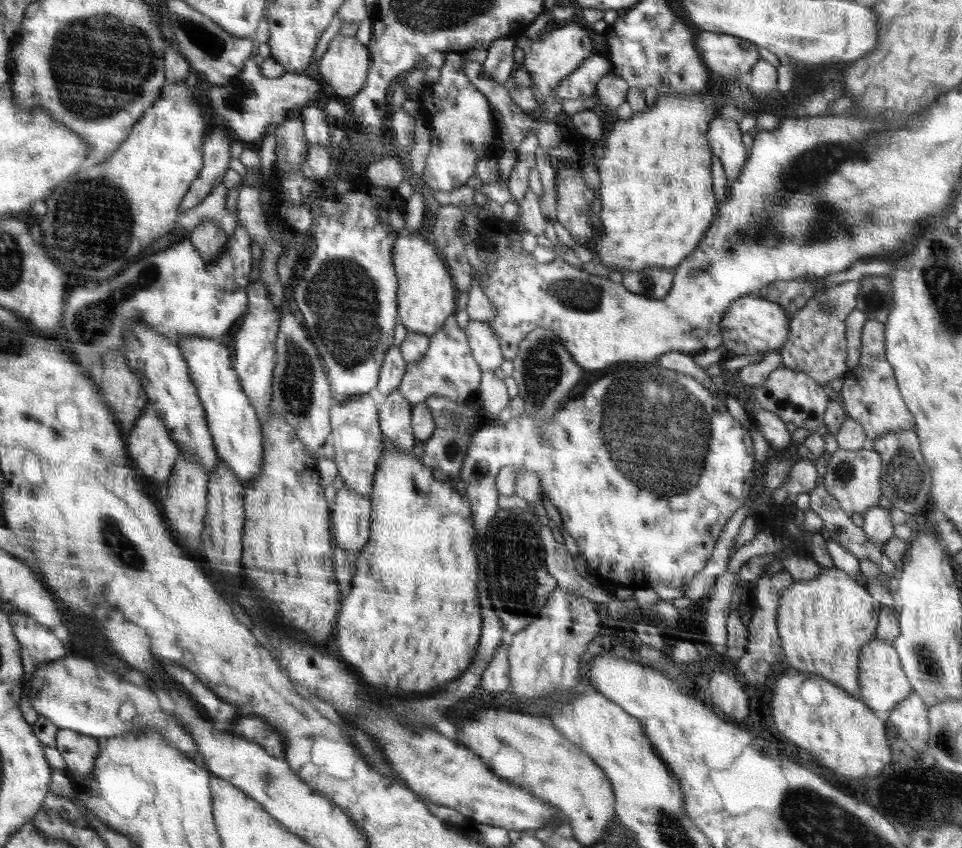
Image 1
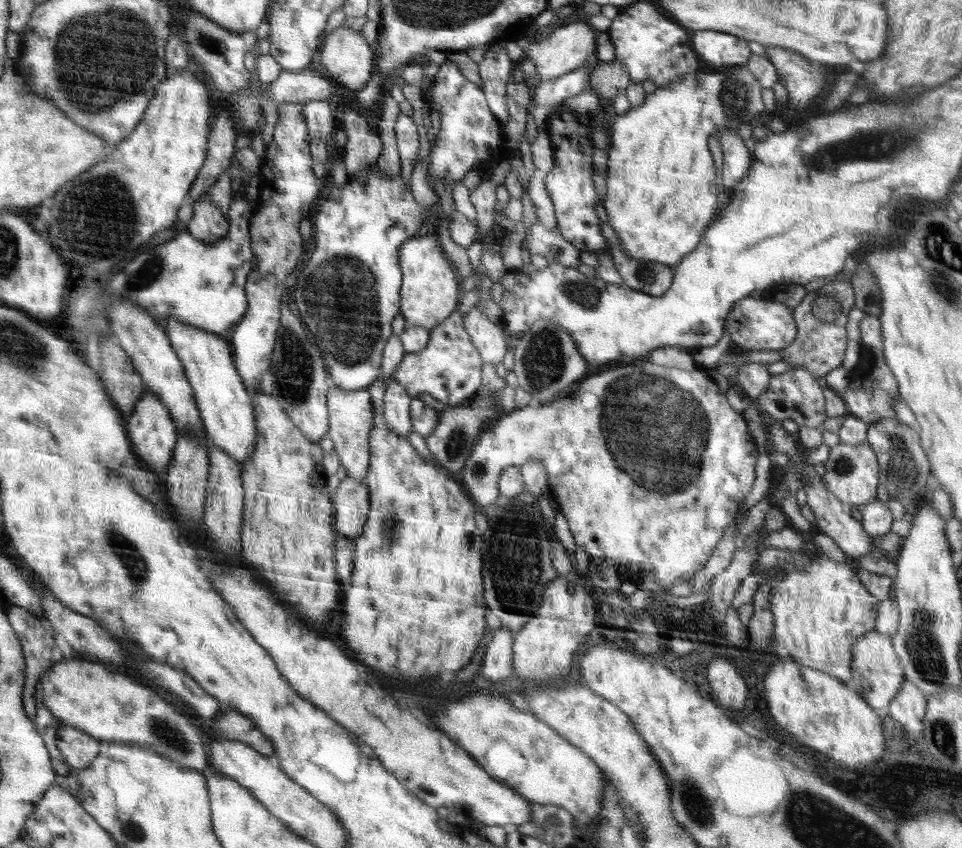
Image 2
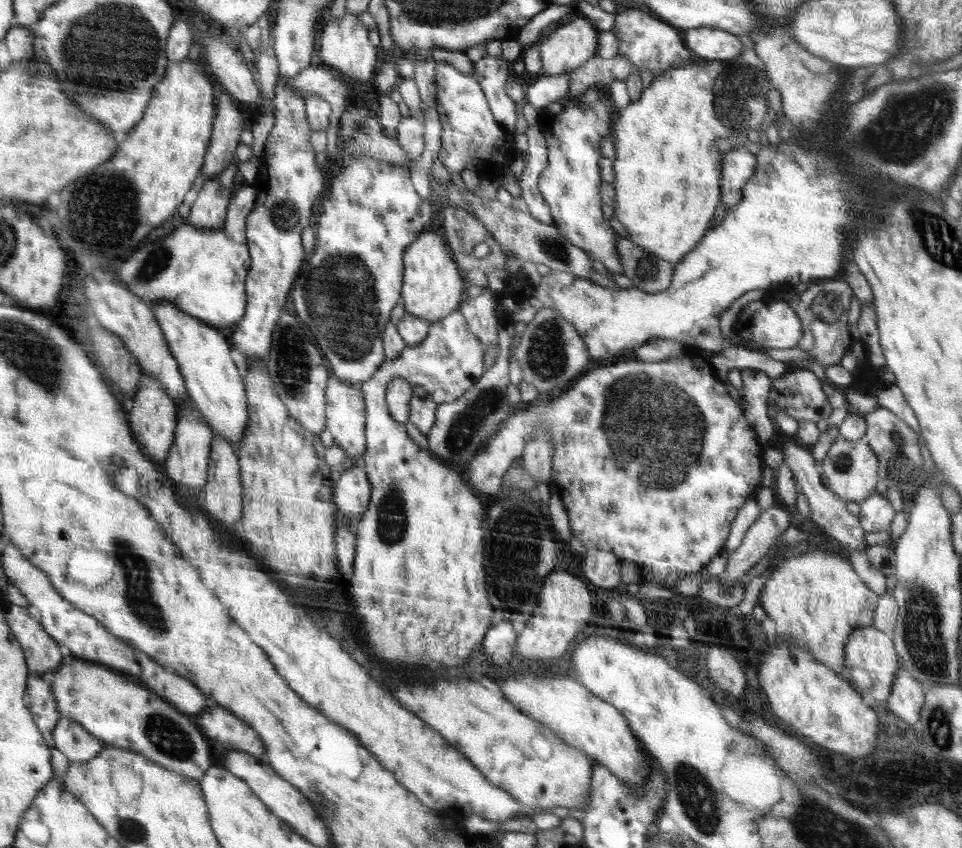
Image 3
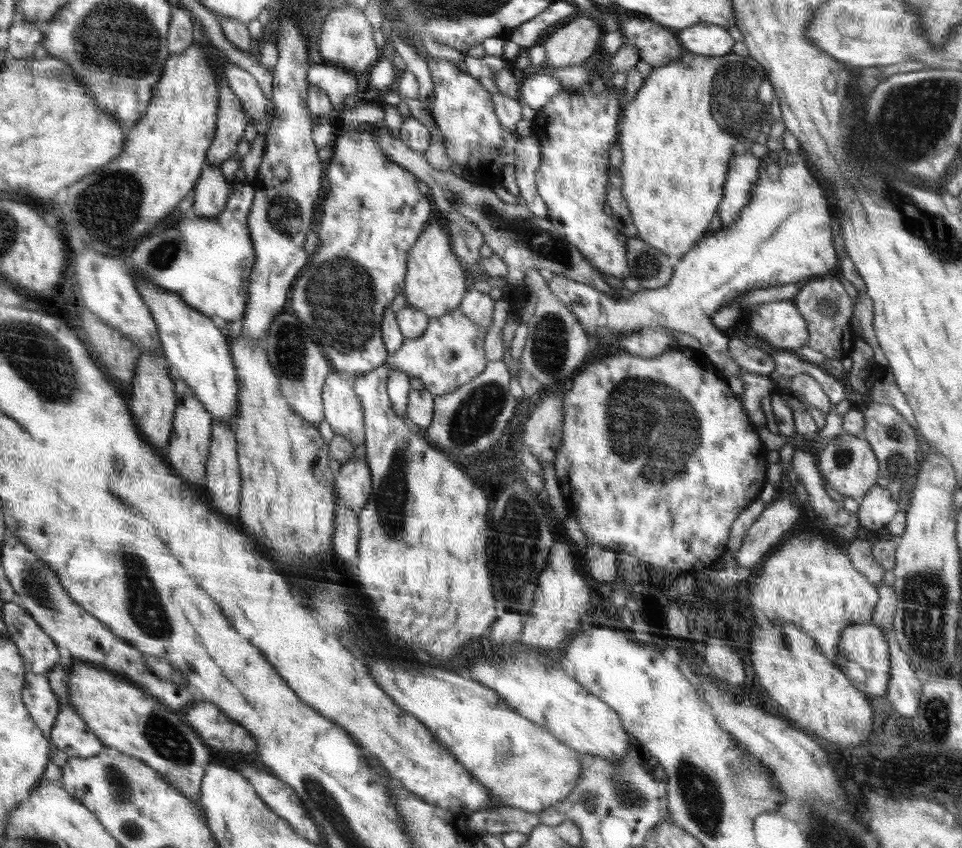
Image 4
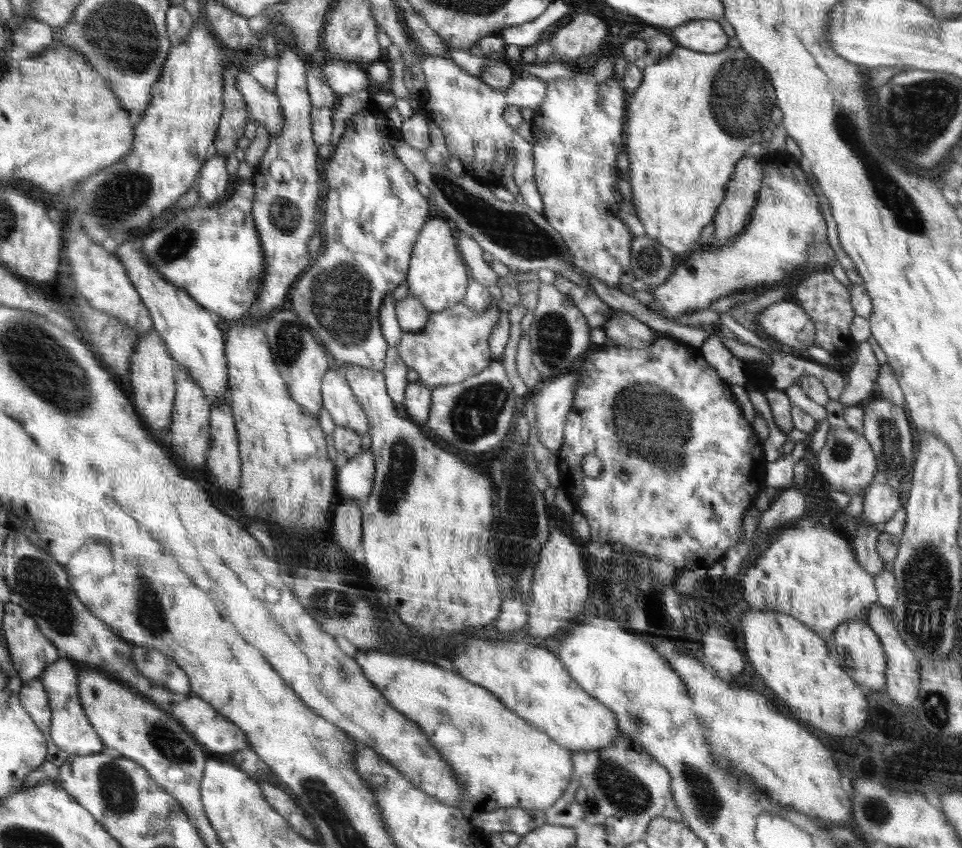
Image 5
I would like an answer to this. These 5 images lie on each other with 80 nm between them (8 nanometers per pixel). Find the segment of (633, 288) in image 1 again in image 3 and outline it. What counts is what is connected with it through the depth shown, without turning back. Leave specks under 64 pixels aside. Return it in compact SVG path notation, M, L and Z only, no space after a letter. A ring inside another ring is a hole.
M618 238L616 248L623 275L632 280L634 287L646 293L660 293L670 286L675 267L673 263L647 253L631 240Z

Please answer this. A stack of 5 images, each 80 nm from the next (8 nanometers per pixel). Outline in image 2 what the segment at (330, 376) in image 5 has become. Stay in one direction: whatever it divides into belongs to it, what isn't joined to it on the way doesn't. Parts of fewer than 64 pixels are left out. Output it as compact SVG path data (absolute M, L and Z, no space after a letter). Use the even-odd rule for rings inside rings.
M334 387L328 394L329 436L334 450L338 453L340 464L346 468L347 476L363 482L370 462L370 435L373 427L373 406L368 390L344 390Z

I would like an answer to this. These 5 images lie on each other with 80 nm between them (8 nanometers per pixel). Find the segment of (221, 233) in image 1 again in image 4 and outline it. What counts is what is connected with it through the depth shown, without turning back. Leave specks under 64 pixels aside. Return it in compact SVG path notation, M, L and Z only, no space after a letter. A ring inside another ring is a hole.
M208 166L202 174L201 181L195 187L193 209L196 218L223 220L221 212L232 192L219 166Z

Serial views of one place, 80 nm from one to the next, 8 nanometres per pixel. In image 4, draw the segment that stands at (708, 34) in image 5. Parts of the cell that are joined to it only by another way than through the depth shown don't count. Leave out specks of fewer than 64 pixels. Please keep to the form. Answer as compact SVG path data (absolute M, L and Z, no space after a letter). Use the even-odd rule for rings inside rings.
M712 23L679 29L676 35L685 50L711 57L732 53L735 43L726 28Z

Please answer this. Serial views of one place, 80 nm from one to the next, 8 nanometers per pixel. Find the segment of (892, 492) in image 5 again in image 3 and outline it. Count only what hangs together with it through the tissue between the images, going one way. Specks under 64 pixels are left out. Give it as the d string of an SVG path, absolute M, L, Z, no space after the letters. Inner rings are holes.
M872 493L859 503L859 521L865 532L888 531L897 513L885 495Z

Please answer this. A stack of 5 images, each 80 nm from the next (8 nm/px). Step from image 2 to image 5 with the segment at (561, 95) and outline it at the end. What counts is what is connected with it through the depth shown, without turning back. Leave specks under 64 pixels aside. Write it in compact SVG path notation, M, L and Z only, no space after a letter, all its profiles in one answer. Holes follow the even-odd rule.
M429 55L419 64L423 75L425 76L425 88L419 93L418 98L423 103L427 114L432 117L433 121L438 124L440 130L444 133L445 143L447 144L449 155L461 160L464 165L466 174L472 176L479 181L488 181L490 178L502 178L505 167L508 162L508 152L506 148L514 147L514 168L512 177L514 183L518 186L519 193L524 199L524 203L536 212L543 212L543 204L541 195L537 190L534 177L534 152L532 150L532 142L524 140L516 130L514 130L504 120L504 111L509 106L518 108L537 109L542 104L546 96L546 80L538 77L530 76L514 76L512 82L507 89L492 89L484 84L479 78L473 74L460 68L452 59L442 55Z

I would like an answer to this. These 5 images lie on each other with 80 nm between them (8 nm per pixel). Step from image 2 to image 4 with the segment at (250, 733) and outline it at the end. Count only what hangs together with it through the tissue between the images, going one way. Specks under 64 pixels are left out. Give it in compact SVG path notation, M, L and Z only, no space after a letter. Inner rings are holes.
M200 700L180 711L192 729L197 730L211 748L230 752L256 752L255 738L236 721L230 720L216 705Z

